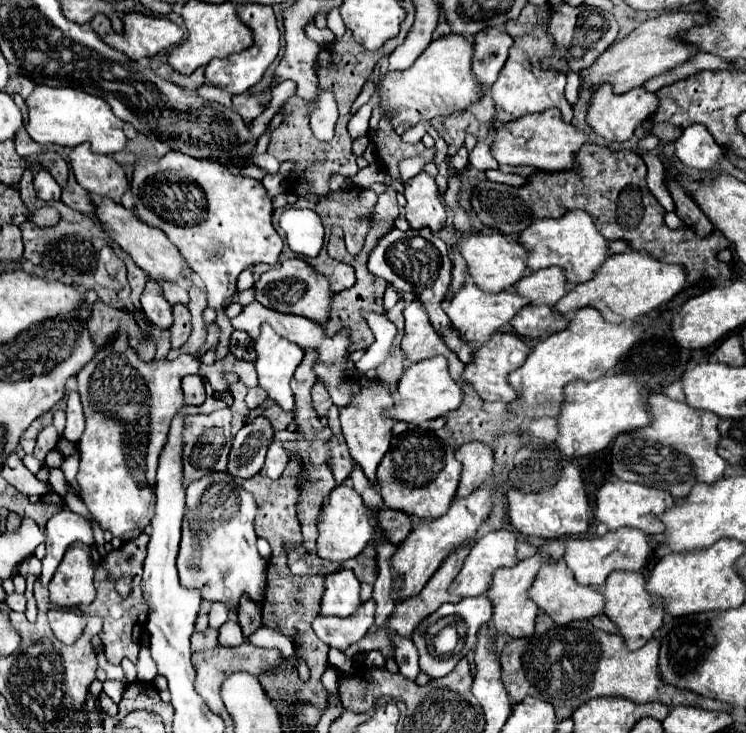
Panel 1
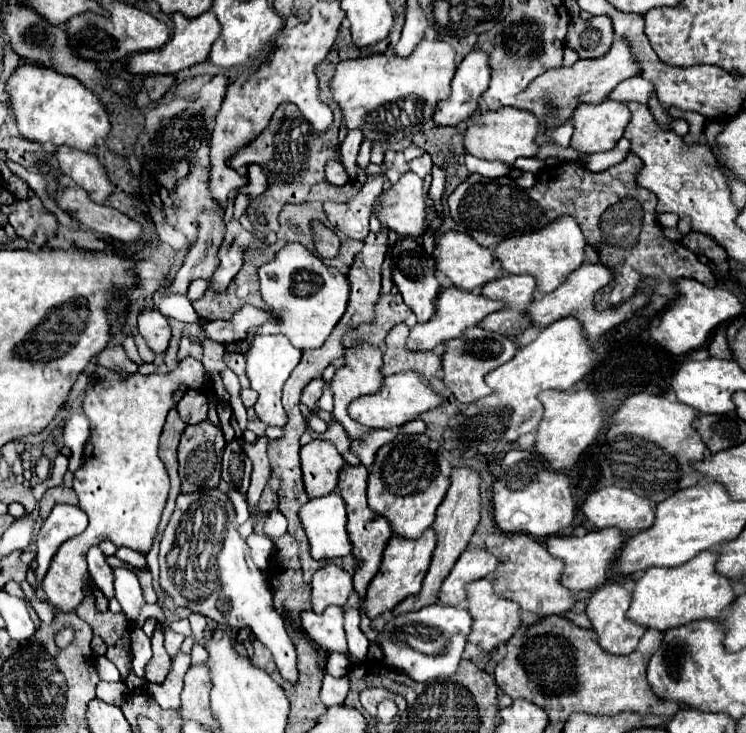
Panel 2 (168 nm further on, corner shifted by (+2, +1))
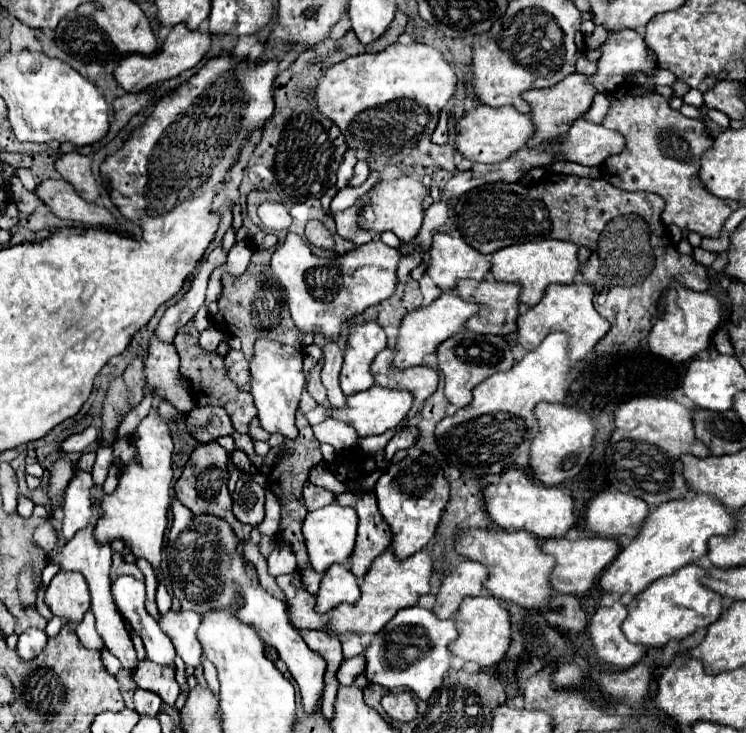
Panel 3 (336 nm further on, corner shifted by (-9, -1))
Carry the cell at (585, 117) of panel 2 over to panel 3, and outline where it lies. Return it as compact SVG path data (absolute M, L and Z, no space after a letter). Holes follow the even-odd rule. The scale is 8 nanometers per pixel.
M578 118L564 140L564 156L584 166L602 166L606 158L624 150L624 136L602 124Z

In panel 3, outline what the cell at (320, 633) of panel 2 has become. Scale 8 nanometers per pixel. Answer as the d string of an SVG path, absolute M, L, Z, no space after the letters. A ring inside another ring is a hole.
M284 574L276 578L278 586L284 590L290 604L290 622L294 628L316 628L328 632L328 614L318 614L314 610L314 596L302 590L300 574Z

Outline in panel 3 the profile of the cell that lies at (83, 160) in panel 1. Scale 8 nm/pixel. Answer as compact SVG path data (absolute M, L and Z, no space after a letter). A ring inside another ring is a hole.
M78 152L62 154L56 160L56 170L62 174L62 178L66 182L70 182L76 188L76 192L84 200L88 200L88 202L100 200L98 184L96 184L96 178L92 174L92 158L90 156L82 156Z

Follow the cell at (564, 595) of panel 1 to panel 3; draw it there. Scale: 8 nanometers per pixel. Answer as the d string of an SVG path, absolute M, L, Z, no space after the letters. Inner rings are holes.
M470 530L462 532L456 540L456 550L470 560L478 560L488 566L490 576L486 580L486 588L498 600L508 604L518 604L528 610L544 610L550 608L552 584L550 576L556 566L550 554L540 550L538 540L528 532L484 532Z

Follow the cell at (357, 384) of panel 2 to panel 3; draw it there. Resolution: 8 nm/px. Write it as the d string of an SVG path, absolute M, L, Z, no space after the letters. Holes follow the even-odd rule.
M368 322L352 326L344 352L344 366L340 372L340 386L344 396L368 390L374 386L370 366L374 356L386 348L386 334L382 326Z

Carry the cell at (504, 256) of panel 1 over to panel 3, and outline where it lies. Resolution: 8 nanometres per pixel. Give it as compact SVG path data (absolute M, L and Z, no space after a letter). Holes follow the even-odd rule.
M438 232L434 234L434 242L432 242L432 250L424 256L424 262L428 264L426 274L434 280L436 286L440 286L442 290L454 290L458 280L486 280L490 276L490 260L480 254L476 248L468 246L468 242L464 242L464 238L460 238L458 234L446 234L446 232Z

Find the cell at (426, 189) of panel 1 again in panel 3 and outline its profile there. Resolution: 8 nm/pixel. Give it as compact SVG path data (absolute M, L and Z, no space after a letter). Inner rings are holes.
M402 176L398 180L382 180L370 190L370 202L368 206L362 208L362 220L360 224L376 234L390 230L394 232L400 240L414 240L416 234L420 232L422 220L424 220L424 208L422 202L428 196L428 188L410 176Z

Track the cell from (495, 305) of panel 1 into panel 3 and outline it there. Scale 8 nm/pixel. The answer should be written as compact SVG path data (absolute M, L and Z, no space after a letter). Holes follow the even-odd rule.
M450 290L450 292L444 292L430 306L418 308L418 310L406 314L404 320L402 320L402 324L400 324L398 338L396 338L398 352L396 352L396 358L394 358L394 366L402 370L402 368L410 368L410 366L422 364L426 356L430 356L430 354L436 352L436 348L440 346L440 342L444 342L448 336L458 334L460 330L464 330L468 318L474 316L474 314L478 314L480 310L482 310L480 304L466 302L454 290Z

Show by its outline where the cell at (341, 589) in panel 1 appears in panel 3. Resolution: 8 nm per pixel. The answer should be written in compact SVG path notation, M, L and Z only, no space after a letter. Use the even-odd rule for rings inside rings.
M332 564L320 584L320 592L316 594L316 612L324 614L336 608L342 602L356 602L360 598L358 578L344 568L344 564Z

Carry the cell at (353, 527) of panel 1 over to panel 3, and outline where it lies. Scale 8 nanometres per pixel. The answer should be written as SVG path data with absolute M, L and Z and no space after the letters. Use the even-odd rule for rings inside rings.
M332 502L320 510L312 510L308 512L308 516L304 518L304 538L306 538L306 550L308 550L308 558L314 570L326 570L328 566L340 562L344 564L346 560L350 560L352 552L354 552L354 540L356 540L356 526L358 526L358 514L356 510L348 508L348 506L340 506L338 502Z

